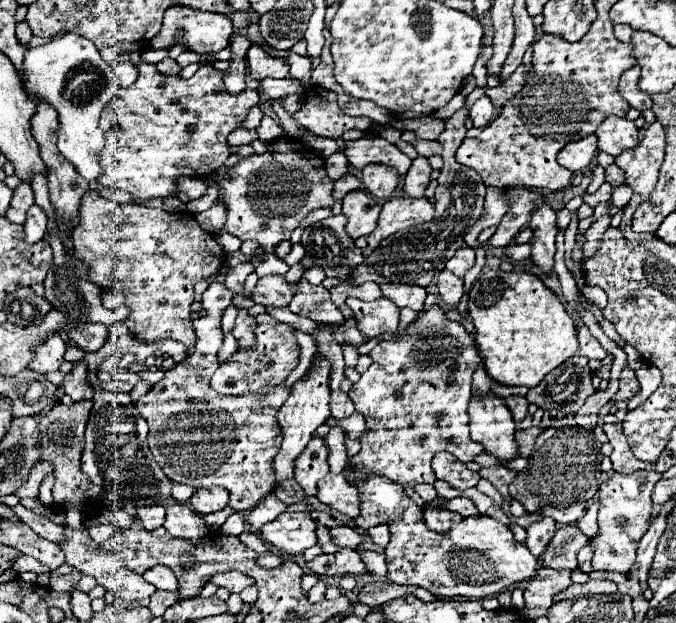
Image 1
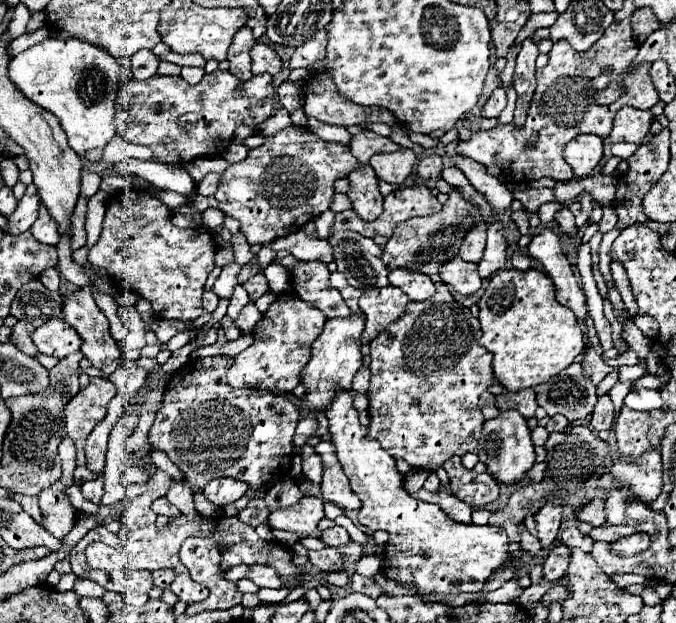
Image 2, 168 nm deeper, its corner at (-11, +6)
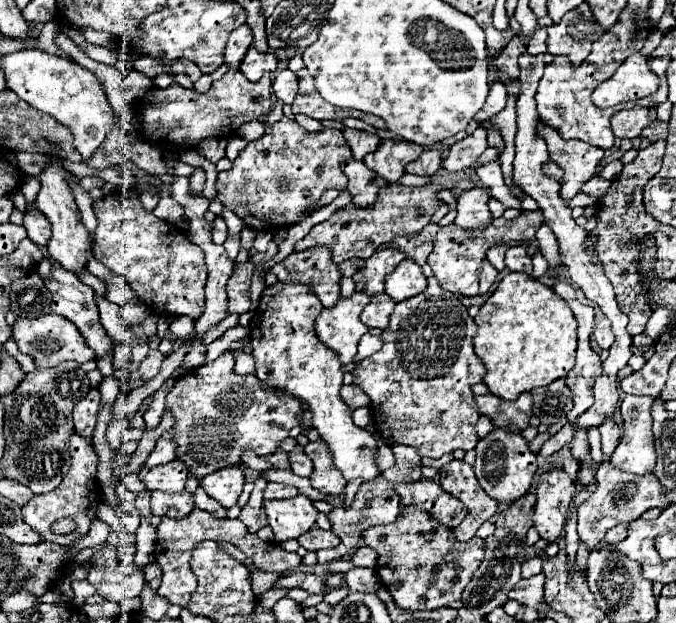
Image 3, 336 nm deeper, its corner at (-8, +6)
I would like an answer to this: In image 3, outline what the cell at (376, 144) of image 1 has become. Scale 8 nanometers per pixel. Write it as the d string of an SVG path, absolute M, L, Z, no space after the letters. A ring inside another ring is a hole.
M344 128L342 134L344 134L356 160L362 160L366 154L374 152L378 148L378 142L380 142L380 138L376 134L368 134L368 132L352 130L352 128Z

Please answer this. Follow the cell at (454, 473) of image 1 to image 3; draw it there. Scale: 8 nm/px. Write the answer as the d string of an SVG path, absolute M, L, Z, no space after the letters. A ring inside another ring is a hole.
M452 460L440 468L440 486L462 500L468 508L466 520L452 530L458 542L468 542L476 534L476 530L498 510L496 500L486 496L474 476L474 468L464 460Z

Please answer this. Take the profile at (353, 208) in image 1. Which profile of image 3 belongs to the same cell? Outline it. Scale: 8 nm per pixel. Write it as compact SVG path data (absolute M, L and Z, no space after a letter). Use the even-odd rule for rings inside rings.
M344 160L342 172L348 176L348 190L352 194L352 202L360 208L372 206L380 186L386 184L386 180L376 176L376 172L372 172L370 168L366 168L362 160Z

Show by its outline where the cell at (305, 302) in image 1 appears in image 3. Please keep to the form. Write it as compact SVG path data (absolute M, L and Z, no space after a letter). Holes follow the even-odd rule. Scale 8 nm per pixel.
M312 246L302 252L292 252L270 272L276 274L280 282L310 284L324 308L332 308L340 298L342 272L338 270L338 264L334 264L328 246Z

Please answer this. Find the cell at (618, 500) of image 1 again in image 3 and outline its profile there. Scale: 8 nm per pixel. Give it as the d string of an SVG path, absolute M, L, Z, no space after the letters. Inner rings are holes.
M624 396L624 400L620 404L620 412L622 412L622 420L624 420L624 436L620 440L620 446L610 456L612 464L616 464L616 468L624 468L626 472L654 470L656 452L654 452L654 444L652 444L652 416L650 416L652 400L654 400L652 396Z

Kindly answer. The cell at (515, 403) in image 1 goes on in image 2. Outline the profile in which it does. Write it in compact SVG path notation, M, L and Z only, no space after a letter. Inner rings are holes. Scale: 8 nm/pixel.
M527 388L523 392L507 392L507 394L501 394L501 396L497 396L497 406L499 406L499 410L515 408L525 418L531 418L535 414L535 410L537 410L535 392L533 392L533 388Z

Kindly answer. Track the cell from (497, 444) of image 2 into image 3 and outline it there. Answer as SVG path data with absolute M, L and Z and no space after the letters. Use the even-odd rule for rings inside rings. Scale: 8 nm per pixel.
M494 430L490 436L478 442L476 446L476 462L474 462L474 472L478 478L478 484L482 490L494 498L496 502L506 502L512 504L520 496L524 496L530 490L534 472L536 472L536 454L530 452L528 442L520 434L508 436L508 432Z

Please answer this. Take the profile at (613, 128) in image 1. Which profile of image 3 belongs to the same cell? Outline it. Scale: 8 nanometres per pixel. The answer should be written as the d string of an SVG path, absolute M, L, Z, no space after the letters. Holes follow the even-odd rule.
M634 106L628 110L620 110L612 116L612 132L616 138L636 138L640 132L656 120L654 108Z

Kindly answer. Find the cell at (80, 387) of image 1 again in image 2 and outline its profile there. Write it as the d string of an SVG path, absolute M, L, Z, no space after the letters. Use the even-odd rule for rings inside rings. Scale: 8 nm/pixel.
M89 286L73 292L67 296L65 300L65 306L63 306L63 320L73 326L77 330L77 334L83 338L83 346L81 346L81 352L85 354L85 358L91 362L91 366L95 366L97 370L101 370L105 376L111 376L119 364L119 348L109 332L109 322L105 318L105 314L97 308L93 296L91 296L91 290Z

